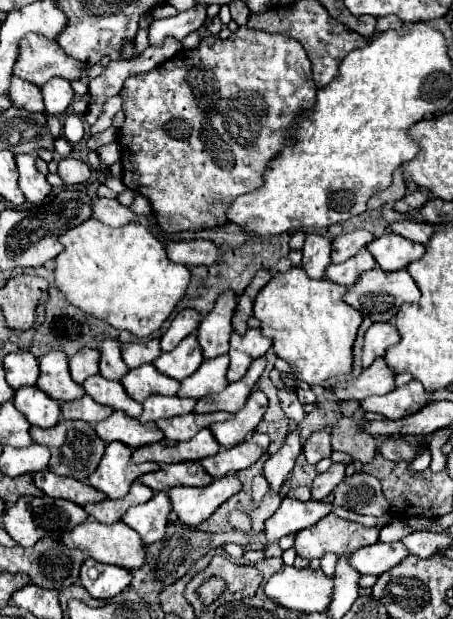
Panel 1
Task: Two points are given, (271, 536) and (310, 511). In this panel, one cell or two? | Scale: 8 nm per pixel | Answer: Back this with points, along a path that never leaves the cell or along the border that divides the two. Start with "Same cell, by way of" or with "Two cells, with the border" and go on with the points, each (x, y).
Same cell, by way of (291, 519)

